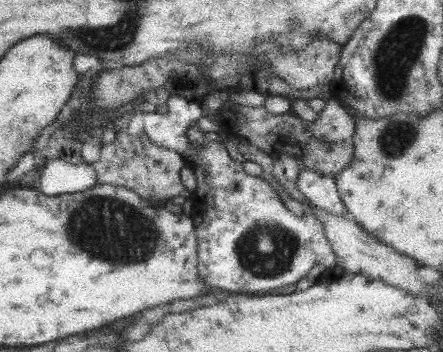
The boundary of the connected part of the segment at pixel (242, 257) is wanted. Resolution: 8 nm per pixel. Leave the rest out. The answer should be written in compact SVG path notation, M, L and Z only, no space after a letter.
M169 96L163 109L146 112L142 116L144 136L162 148L176 151L193 170L196 188L190 193L192 210L190 218L194 223L197 242L198 266L200 280L208 286L228 290L229 293L266 292L272 288L291 286L300 278L304 278L317 262L325 267L339 266L333 256L330 245L326 242L320 221L312 214L304 214L299 220L284 208L278 194L272 186L257 176L250 176L242 171L242 165L232 160L226 148L217 142L207 142L198 150L190 148L186 138L186 110L198 110L200 106L184 100L184 97Z

